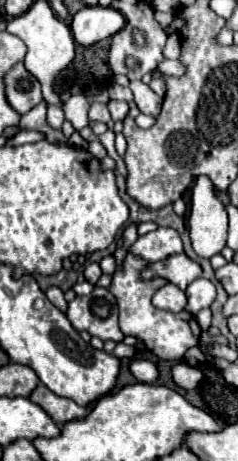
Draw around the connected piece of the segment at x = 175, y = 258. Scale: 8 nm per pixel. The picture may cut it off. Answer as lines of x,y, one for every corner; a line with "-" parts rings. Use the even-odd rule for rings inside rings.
180,253
166,257
164,261
156,261
154,265
150,265
150,269
146,269
146,277
154,277
154,273
162,273
162,277
166,277
170,283
186,291
186,287
202,275
202,267

